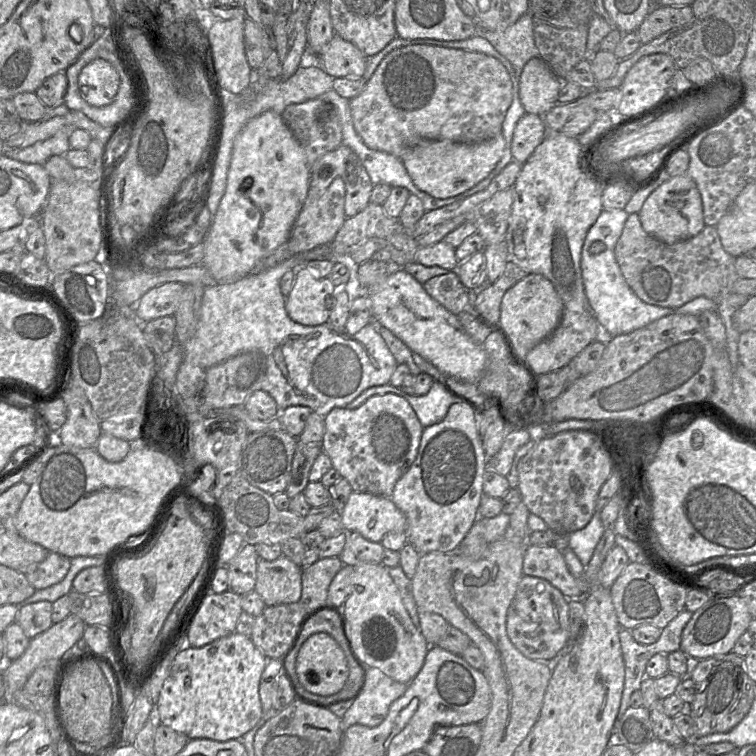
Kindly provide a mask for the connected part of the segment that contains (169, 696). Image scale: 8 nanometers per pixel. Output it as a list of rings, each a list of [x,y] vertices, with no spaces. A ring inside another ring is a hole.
[[[233,632],[230,635],[216,639],[203,647],[191,647],[187,644],[184,645],[181,651],[175,657],[172,664],[171,673],[165,680],[160,691],[158,702],[155,705],[155,717],[153,718],[158,719],[161,724],[170,727],[174,731],[186,735],[189,739],[212,739],[219,742],[225,742],[242,737],[253,727],[255,727],[263,716],[263,707],[260,701],[259,686],[262,673],[267,664],[267,659],[273,658],[267,658],[262,651],[255,646],[250,636],[246,636],[238,632]]]

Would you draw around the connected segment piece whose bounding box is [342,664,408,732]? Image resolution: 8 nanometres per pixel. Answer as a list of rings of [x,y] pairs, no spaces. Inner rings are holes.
[[[366,664],[363,689],[342,718],[342,731],[354,724],[380,725],[387,717],[391,704],[405,693],[407,686]]]

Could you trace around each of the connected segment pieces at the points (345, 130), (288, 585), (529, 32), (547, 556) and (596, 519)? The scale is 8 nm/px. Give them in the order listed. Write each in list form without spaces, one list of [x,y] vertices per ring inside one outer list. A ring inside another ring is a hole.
[[[333,89],[321,94],[319,96],[319,100],[330,102],[333,105],[333,107],[337,110],[341,122],[341,126],[342,126],[342,144],[349,147],[357,155],[357,157],[360,159],[361,163],[363,164],[364,168],[366,169],[373,185],[384,183],[391,187],[406,188],[411,194],[415,195],[421,200],[425,212],[433,211],[435,210],[435,208],[437,208],[440,205],[450,205],[458,200],[461,200],[461,194],[451,198],[437,199],[420,191],[414,185],[413,181],[408,175],[400,158],[392,154],[389,154],[387,152],[370,149],[368,146],[366,146],[354,129],[352,116],[351,116],[351,109],[350,109],[350,100],[341,97]]]
[[[285,555],[273,561],[259,557],[254,590],[266,606],[298,602],[302,593],[302,567]]]
[[[528,12],[503,31],[477,28],[477,34],[488,40],[501,55],[510,61],[518,78],[524,65],[539,55],[533,31],[535,21]]]
[[[528,545],[523,559],[523,575],[547,580],[567,599],[583,599],[588,594],[584,578],[575,578],[568,570],[563,550],[555,545]]]
[[[595,511],[590,522],[582,529],[572,532],[567,536],[568,547],[586,567],[592,558],[594,550],[605,531],[600,512]]]

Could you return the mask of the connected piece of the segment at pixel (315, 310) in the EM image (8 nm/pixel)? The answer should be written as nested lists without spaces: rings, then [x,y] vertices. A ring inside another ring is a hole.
[[[301,266],[296,271],[294,285],[286,297],[285,309],[295,322],[305,326],[317,326],[329,320],[326,297],[333,295],[335,286],[328,278],[318,277]]]

